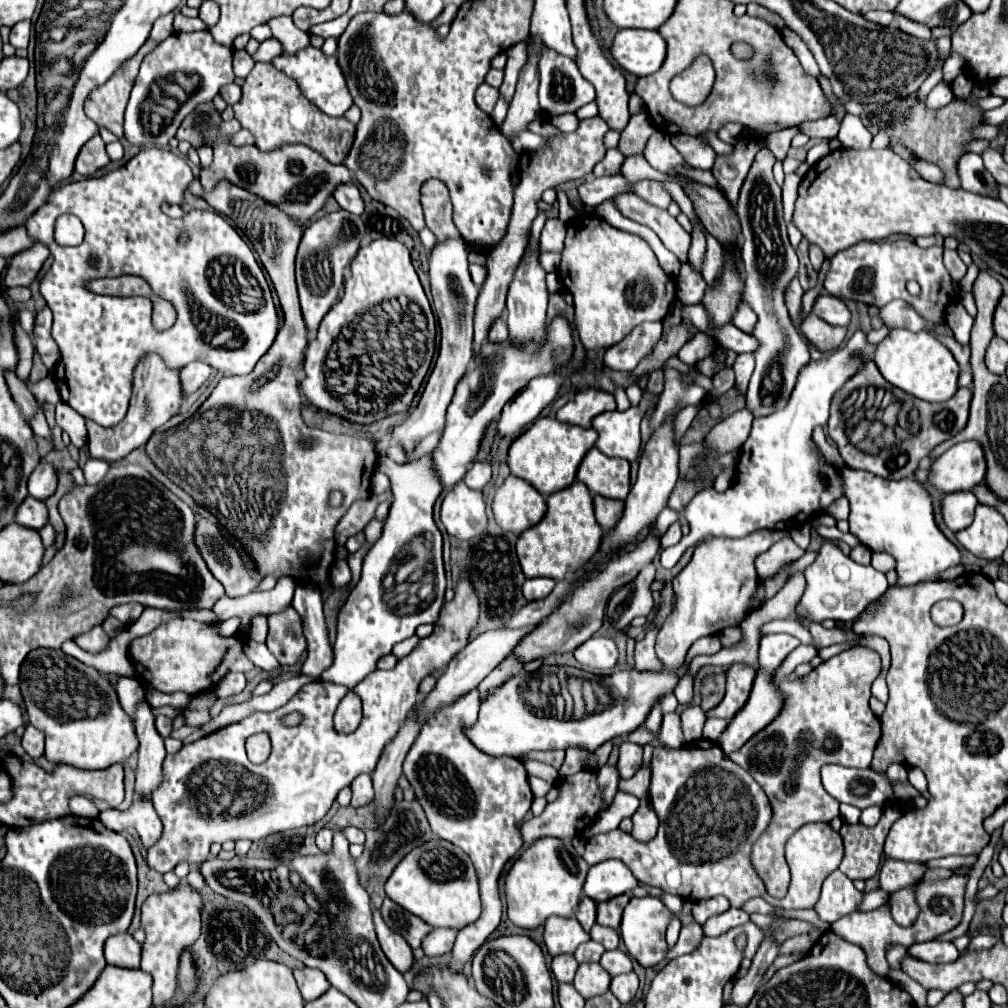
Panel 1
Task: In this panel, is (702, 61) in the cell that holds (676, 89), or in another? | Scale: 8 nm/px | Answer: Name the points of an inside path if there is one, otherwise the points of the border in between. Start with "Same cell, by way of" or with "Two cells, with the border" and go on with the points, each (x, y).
Same cell, by way of (693, 76)

